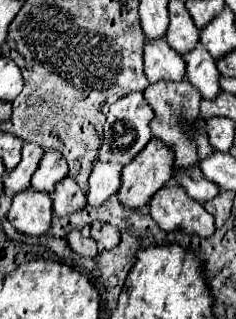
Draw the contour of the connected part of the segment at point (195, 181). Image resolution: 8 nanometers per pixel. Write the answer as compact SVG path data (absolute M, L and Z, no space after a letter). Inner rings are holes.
M193 166L193 170L185 170L185 174L181 174L181 178L175 178L183 188L185 192L193 198L193 200L199 200L199 202L207 202L211 198L217 196L219 186L209 182L203 174L201 174L201 168L199 166Z

